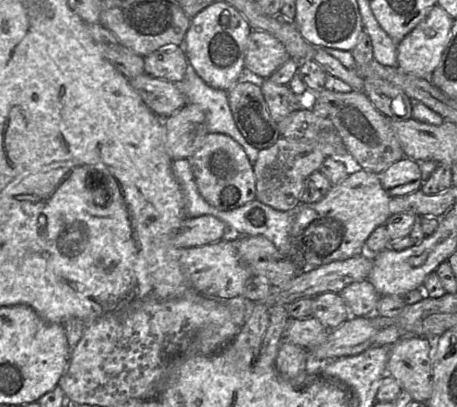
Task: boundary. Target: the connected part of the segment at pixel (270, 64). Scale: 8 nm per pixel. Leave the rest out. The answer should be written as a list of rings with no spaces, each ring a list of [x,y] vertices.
[[[262,30],[251,31],[244,59],[246,70],[265,79],[289,58],[284,45],[273,35]]]

